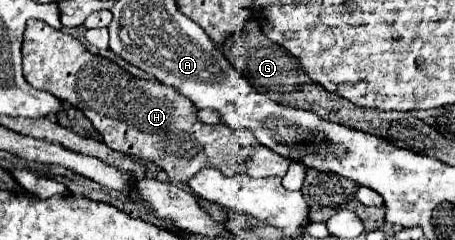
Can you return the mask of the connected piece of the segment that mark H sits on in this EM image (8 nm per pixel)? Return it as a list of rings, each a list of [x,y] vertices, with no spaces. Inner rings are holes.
[[[41,20],[27,22],[23,74],[37,90],[47,90],[79,108],[109,148],[153,160],[169,174],[171,182],[189,182],[203,168],[217,168],[223,176],[249,174],[251,178],[283,176],[287,172],[287,158],[259,144],[253,132],[199,122],[195,106],[171,86],[133,78],[115,62],[91,54],[71,34],[55,30]]]

